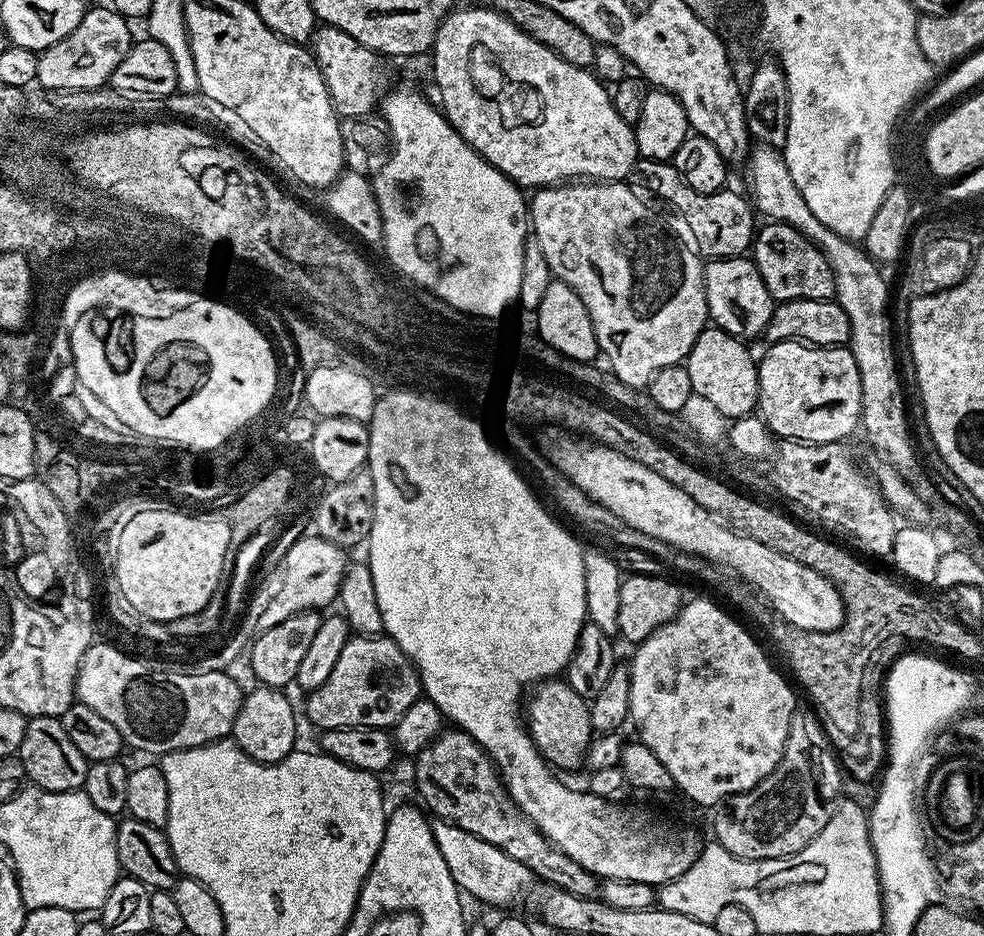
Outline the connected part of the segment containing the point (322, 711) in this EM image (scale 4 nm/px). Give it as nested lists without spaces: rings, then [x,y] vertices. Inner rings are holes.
[[[387,634],[353,635],[346,646],[342,646],[342,654],[338,654],[338,662],[334,662],[334,670],[330,670],[330,678],[326,678],[326,682],[322,682],[322,686],[313,692],[307,693],[308,720],[317,724],[320,730],[350,726],[374,726],[388,730],[400,721],[402,714],[406,714],[406,710],[410,710],[410,706],[421,696],[420,675],[412,665],[412,659]]]

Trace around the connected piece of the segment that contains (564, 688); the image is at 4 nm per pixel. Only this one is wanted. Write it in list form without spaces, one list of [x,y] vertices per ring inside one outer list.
[[[553,678],[541,683],[532,694],[532,701],[526,704],[526,727],[536,749],[553,769],[583,765],[588,759],[588,748],[594,739],[589,701],[582,699],[564,678]]]

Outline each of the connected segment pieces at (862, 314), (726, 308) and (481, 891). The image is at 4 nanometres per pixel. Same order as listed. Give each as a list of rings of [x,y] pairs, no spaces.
[[[756,146],[751,149],[746,161],[748,168],[748,192],[755,211],[772,222],[783,222],[798,230],[811,244],[823,252],[832,268],[836,287],[836,303],[846,310],[852,327],[850,347],[854,362],[858,362],[858,374],[862,378],[862,432],[885,456],[887,463],[895,468],[905,480],[916,482],[921,479],[922,469],[912,442],[910,419],[904,413],[904,384],[900,380],[898,351],[892,345],[892,324],[888,321],[888,284],[884,281],[881,265],[873,260],[859,243],[846,240],[834,230],[827,228],[806,206],[802,190],[790,178],[783,155],[777,149]]]
[[[747,255],[709,259],[704,264],[704,297],[711,323],[731,336],[759,337],[772,317],[774,301],[770,290],[762,282],[756,261]]]
[[[437,819],[432,825],[432,833],[438,842],[438,850],[442,850],[442,858],[446,858],[446,866],[450,866],[450,874],[454,878],[461,893],[473,896],[484,904],[493,904],[500,910],[508,910],[511,904],[516,904],[534,885],[532,872],[522,862],[510,858],[498,846],[490,846],[490,842],[482,842],[474,834],[462,830],[445,820]]]

